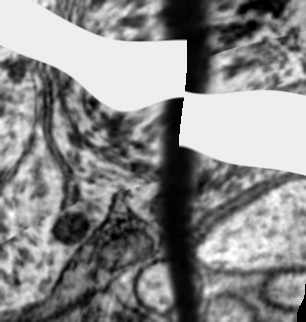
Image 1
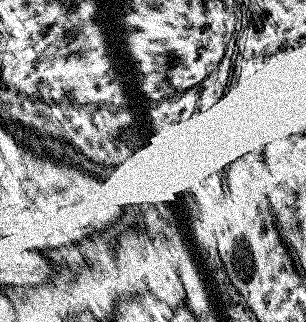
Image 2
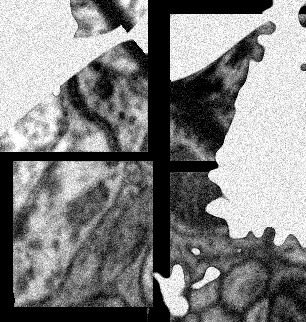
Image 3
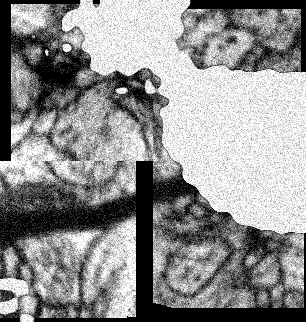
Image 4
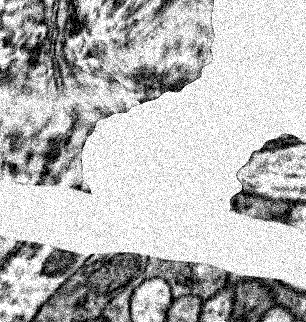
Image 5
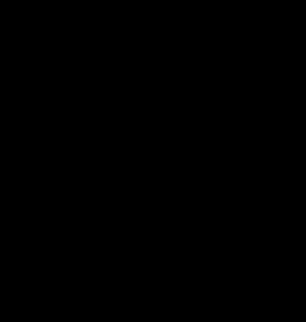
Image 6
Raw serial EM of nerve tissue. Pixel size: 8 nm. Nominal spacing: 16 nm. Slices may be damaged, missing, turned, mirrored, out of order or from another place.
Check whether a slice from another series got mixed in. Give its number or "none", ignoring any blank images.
4

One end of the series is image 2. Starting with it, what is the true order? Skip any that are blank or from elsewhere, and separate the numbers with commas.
2, 1, 5, 3

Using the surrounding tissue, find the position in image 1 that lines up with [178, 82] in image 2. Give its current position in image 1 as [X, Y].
[101, 144]

